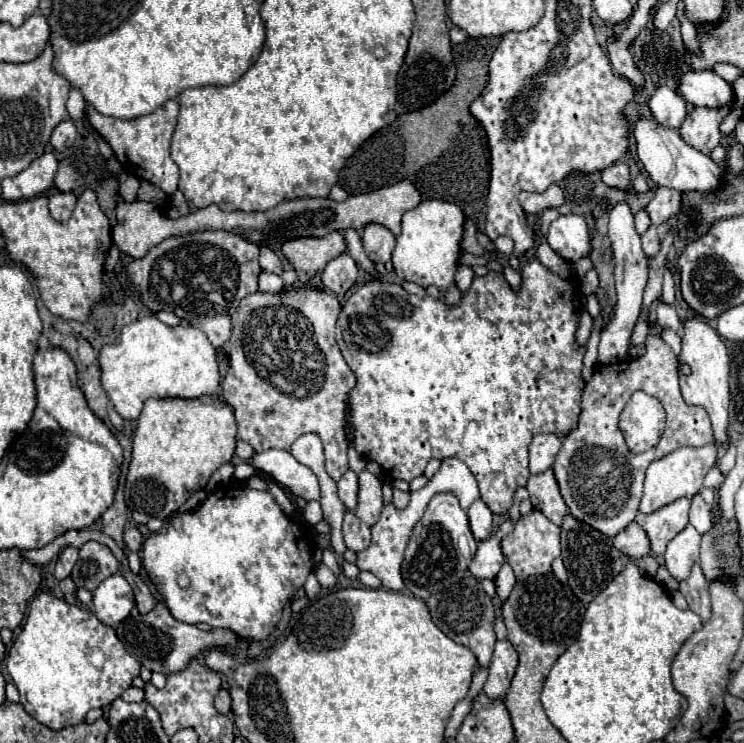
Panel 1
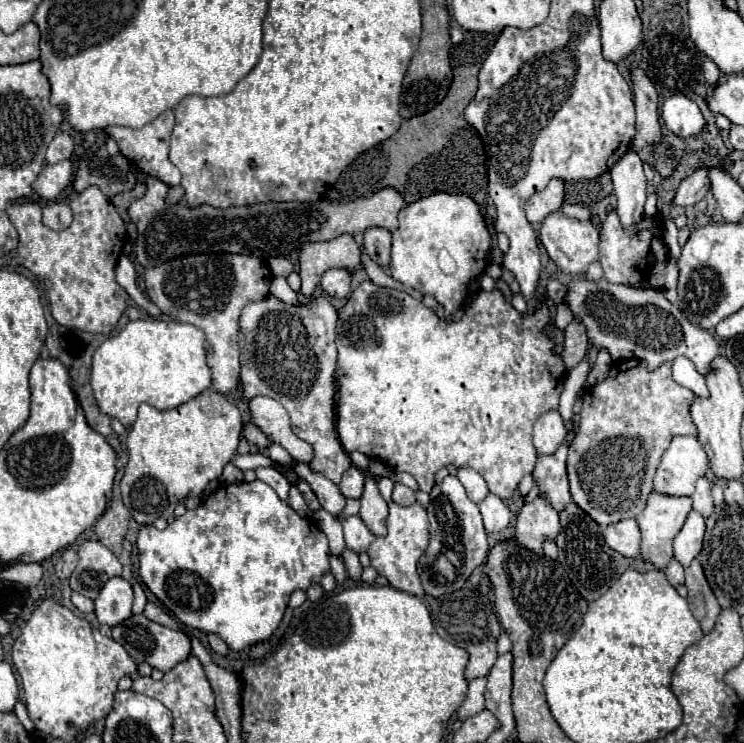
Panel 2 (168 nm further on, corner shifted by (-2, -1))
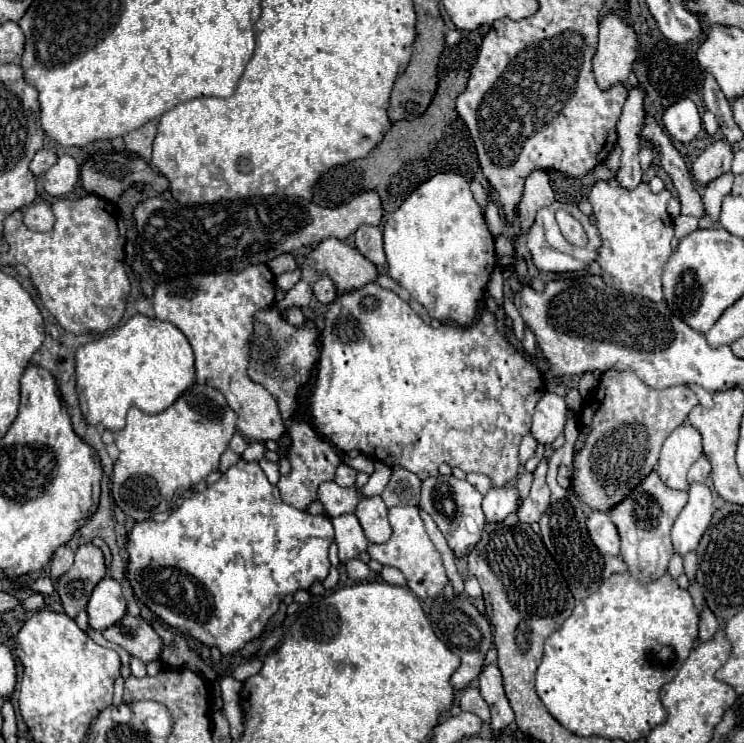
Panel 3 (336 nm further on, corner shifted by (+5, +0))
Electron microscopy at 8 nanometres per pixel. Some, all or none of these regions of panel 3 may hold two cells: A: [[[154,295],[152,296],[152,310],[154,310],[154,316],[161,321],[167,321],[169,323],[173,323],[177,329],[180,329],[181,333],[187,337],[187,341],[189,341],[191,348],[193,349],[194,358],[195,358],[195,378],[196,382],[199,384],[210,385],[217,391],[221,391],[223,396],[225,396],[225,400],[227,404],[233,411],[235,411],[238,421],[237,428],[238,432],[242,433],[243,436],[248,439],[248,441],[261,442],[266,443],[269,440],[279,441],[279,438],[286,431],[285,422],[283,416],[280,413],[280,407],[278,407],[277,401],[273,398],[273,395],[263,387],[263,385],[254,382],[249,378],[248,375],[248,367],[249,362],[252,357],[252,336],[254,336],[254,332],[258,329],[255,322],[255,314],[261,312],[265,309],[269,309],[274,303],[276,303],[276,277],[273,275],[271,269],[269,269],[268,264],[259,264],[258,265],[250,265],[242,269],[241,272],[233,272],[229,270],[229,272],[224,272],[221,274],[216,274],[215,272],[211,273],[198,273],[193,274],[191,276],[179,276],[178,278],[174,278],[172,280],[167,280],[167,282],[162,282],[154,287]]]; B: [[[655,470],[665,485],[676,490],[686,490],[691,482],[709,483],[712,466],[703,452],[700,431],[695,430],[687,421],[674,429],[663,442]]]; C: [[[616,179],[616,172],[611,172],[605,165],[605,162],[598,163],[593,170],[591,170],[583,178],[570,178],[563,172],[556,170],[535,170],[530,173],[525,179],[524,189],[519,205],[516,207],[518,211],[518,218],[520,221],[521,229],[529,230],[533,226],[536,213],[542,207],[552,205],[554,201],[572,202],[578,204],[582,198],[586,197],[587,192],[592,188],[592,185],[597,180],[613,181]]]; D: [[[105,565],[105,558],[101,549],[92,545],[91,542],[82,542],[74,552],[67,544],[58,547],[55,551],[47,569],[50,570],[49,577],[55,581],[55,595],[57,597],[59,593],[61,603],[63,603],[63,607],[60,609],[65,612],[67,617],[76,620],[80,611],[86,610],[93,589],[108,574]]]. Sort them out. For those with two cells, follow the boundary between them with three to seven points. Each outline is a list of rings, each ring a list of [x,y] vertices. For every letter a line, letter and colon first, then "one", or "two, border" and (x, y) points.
A: one
B: two, border (703, 454), (687, 471), (686, 479), (689, 484)
C: two, border (547, 171), (551, 186), (556, 200)
D: two, border (74, 552), (71, 566), (55, 581)

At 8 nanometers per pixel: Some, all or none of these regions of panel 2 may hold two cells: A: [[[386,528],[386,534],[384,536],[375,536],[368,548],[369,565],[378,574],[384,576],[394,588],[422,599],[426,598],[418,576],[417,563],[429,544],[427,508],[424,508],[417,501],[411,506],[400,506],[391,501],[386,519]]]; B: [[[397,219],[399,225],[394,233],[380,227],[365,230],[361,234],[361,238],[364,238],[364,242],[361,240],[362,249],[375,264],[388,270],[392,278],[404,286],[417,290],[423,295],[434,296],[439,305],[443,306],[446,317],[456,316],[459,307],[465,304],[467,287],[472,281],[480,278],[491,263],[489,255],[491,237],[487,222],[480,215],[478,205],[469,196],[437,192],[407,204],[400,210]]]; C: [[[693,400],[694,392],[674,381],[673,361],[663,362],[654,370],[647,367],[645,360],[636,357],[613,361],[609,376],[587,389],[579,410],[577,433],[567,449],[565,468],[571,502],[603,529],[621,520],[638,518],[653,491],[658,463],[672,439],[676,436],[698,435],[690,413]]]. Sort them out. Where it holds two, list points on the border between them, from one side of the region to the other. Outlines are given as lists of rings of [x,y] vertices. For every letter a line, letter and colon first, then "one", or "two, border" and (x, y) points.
A: one
B: two, border (392, 233), (390, 251), (388, 269)
C: one

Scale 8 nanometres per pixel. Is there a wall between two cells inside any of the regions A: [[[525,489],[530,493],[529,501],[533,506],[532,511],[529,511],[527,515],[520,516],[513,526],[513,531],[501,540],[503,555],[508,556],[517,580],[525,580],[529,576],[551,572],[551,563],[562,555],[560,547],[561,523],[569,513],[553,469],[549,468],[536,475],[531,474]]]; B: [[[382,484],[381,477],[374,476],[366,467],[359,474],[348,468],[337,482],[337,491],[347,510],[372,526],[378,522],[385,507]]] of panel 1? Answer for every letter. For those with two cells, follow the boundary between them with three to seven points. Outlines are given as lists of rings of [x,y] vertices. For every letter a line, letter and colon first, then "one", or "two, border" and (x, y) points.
A: two, border (532, 508), (541, 511), (555, 524), (560, 526)
B: two, border (357, 474), (358, 489), (355, 511)

